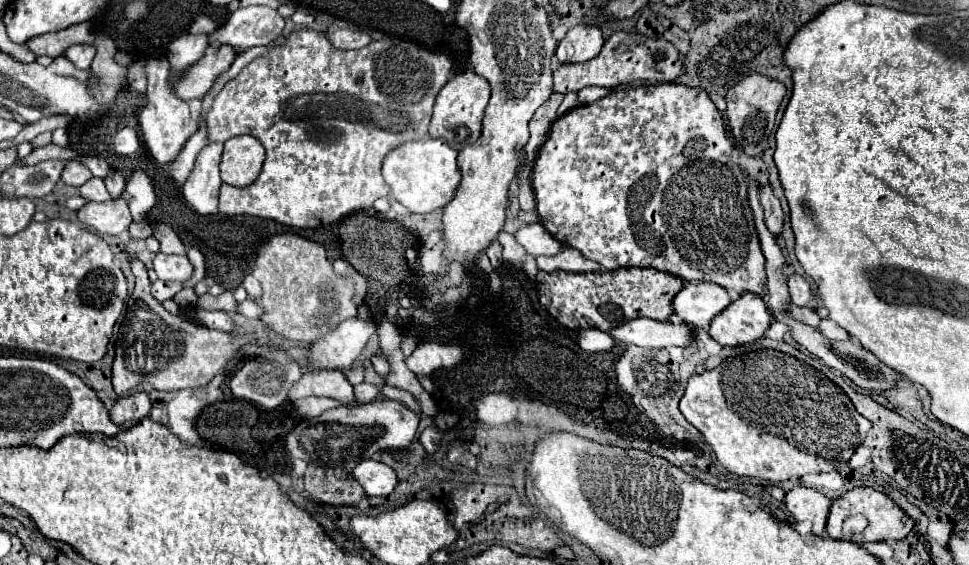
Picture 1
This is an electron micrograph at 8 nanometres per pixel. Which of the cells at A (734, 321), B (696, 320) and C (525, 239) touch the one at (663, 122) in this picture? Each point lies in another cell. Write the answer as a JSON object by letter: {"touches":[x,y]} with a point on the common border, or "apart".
{"A":{"touches":[749,291]},"B":{"touches":[712,282]},"C":{"touches":[550,233]}}

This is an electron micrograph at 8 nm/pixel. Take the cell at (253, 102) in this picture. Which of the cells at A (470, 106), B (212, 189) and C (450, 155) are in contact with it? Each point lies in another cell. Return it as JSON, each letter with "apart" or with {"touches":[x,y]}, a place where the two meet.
{"A":{"touches":[435,100]},"B":{"touches":[217,197]},"C":{"touches":[389,152]}}

